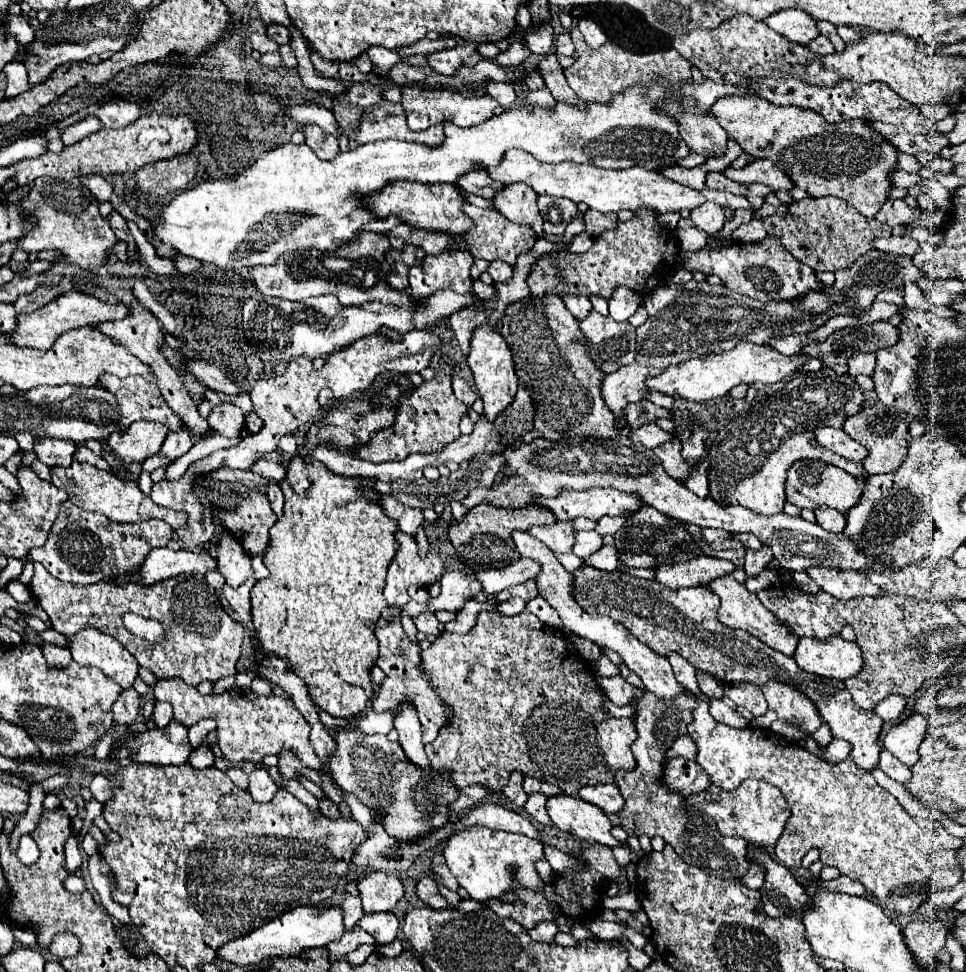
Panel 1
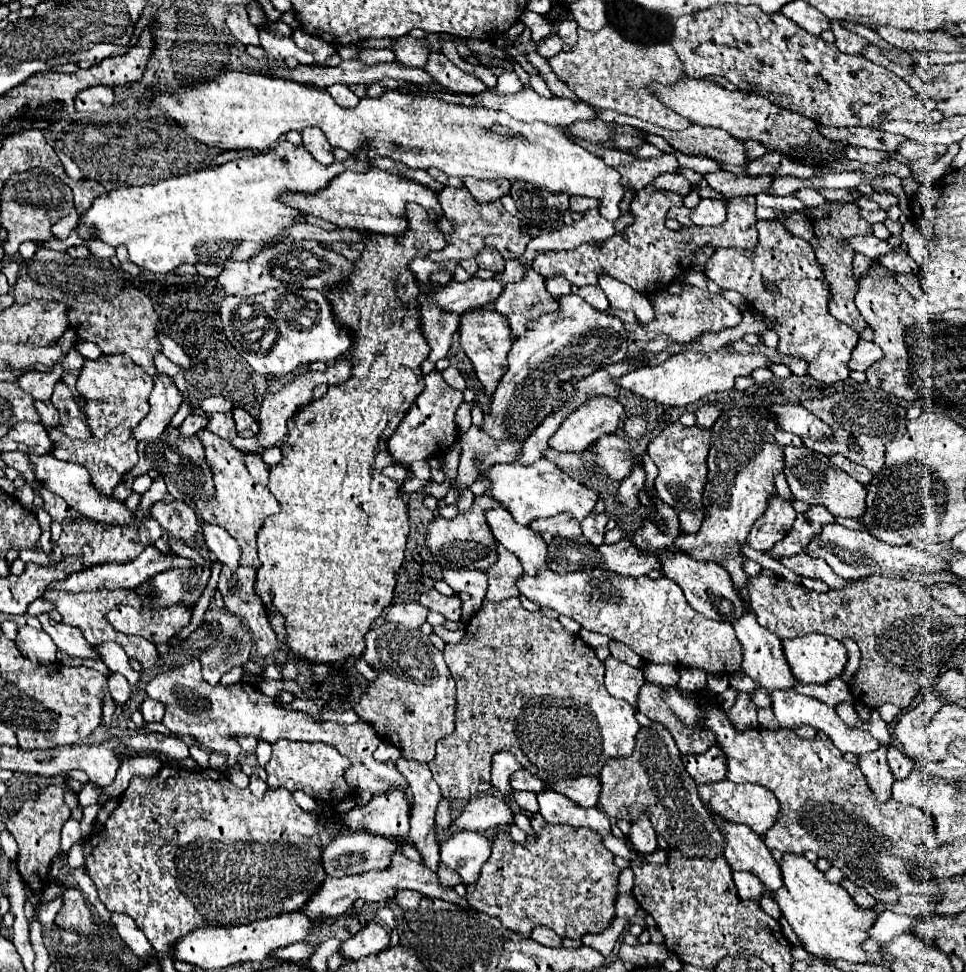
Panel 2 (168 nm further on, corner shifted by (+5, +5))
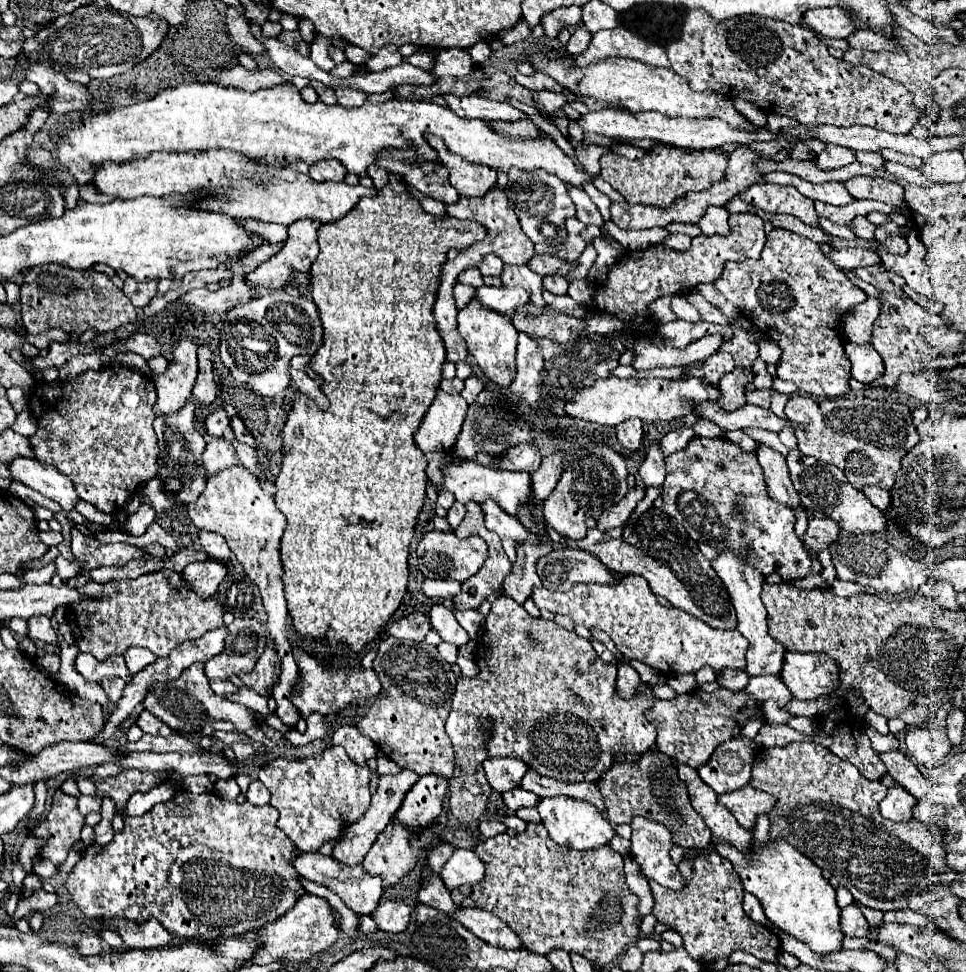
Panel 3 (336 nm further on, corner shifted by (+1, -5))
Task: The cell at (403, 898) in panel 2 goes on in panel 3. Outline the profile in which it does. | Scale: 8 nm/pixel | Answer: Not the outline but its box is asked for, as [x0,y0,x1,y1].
[372,899,412,933]

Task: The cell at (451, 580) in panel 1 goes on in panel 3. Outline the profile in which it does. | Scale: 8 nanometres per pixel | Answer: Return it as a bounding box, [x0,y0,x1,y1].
[430,605,468,647]

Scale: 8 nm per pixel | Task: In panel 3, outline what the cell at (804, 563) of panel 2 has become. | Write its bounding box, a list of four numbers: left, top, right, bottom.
[654,437,822,581]

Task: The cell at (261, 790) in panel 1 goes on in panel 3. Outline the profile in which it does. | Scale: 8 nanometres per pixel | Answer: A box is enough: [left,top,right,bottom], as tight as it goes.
[246,781,270,807]

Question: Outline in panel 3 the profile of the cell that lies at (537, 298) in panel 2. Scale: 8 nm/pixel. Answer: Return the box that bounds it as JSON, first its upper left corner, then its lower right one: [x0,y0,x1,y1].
[502,265,546,307]

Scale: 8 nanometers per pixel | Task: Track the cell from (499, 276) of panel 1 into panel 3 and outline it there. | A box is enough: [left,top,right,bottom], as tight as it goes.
[478,255,502,277]

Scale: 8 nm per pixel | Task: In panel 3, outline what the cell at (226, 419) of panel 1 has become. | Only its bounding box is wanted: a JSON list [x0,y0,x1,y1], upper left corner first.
[202,437,238,477]

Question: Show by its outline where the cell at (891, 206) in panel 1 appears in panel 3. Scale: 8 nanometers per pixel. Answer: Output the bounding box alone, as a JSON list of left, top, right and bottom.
[820,217,856,239]

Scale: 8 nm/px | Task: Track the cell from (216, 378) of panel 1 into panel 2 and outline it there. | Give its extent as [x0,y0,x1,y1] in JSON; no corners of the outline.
[158,333,192,367]

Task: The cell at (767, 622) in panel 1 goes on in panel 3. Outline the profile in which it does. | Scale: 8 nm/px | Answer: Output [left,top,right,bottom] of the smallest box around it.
[566,507,736,629]

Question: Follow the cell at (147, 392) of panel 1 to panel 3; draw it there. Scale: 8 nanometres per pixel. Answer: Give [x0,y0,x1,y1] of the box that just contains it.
[30,365,158,513]

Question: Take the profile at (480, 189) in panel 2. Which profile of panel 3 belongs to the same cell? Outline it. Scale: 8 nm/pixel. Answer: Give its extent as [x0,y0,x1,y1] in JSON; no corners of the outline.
[426,135,496,197]

